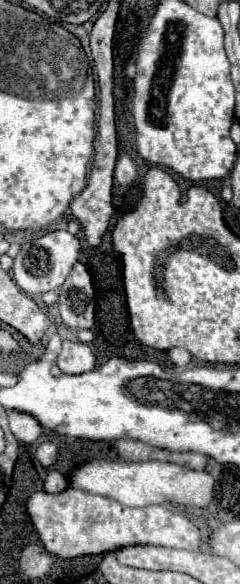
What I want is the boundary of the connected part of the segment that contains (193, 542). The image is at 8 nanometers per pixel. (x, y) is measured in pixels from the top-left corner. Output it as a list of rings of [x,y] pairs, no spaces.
[[[67,488],[59,494],[35,492],[27,500],[27,510],[37,526],[39,538],[49,554],[59,558],[75,558],[83,554],[105,554],[121,546],[153,544],[183,550],[199,550],[201,534],[183,514],[171,512],[165,506],[129,508],[113,498]]]

